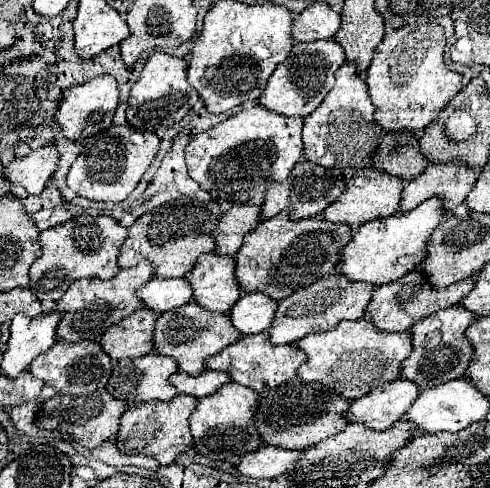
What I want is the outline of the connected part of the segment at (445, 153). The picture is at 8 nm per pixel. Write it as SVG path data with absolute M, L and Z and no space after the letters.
M442 117L432 121L424 129L424 135L420 137L420 151L432 163L446 163L446 161L458 159L458 145L462 145L462 141L448 139Z

